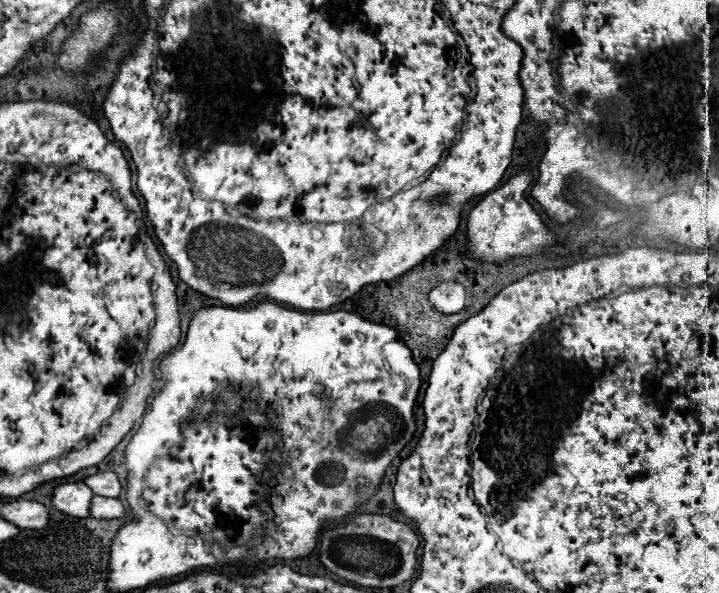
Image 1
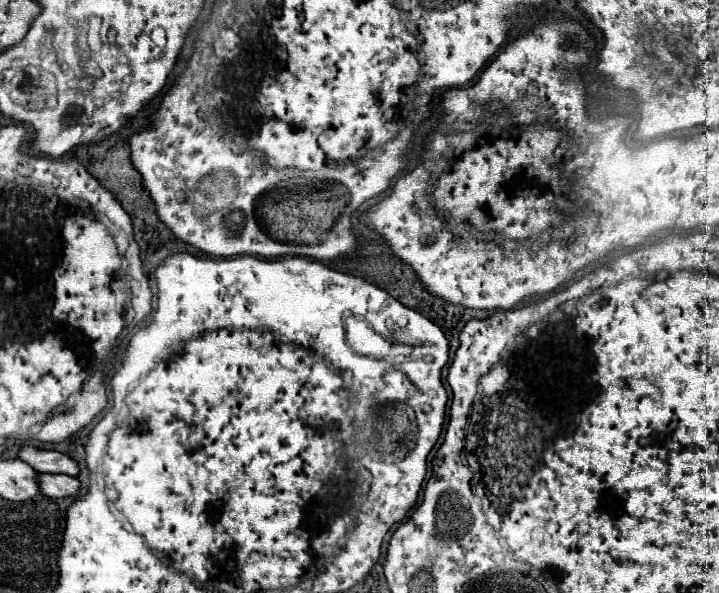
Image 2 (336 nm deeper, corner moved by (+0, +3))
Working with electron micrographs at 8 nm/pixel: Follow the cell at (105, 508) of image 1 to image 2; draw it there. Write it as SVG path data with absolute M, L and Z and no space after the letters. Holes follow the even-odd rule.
M37 473L39 491L51 499L59 497L75 497L79 493L79 481L69 475L49 475L49 473Z

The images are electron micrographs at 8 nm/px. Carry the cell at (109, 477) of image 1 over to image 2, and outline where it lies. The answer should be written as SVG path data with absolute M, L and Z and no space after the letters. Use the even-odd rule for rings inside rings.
M23 445L17 451L17 457L29 463L37 473L65 473L73 477L79 473L79 465L69 455L53 449L37 449L33 445Z

